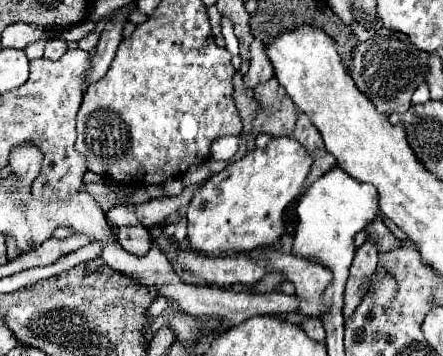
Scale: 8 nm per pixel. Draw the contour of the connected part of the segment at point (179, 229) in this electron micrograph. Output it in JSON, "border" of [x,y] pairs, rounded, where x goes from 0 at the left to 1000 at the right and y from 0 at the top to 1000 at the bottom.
{"border":[[[411,612],[406,624],[397,629],[379,629],[379,635],[366,635],[366,652],[388,669],[393,680],[411,680],[420,669],[420,618]]]}

